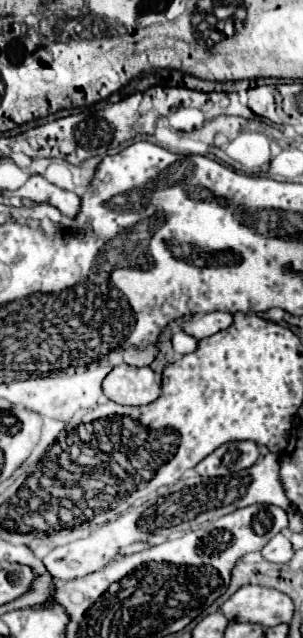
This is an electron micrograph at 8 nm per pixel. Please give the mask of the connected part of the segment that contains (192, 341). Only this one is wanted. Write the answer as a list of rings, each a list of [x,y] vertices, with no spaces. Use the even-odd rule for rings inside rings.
[[[178,332],[172,336],[172,346],[174,346],[174,352],[178,352],[178,354],[190,354],[198,348],[198,340],[194,336]]]

